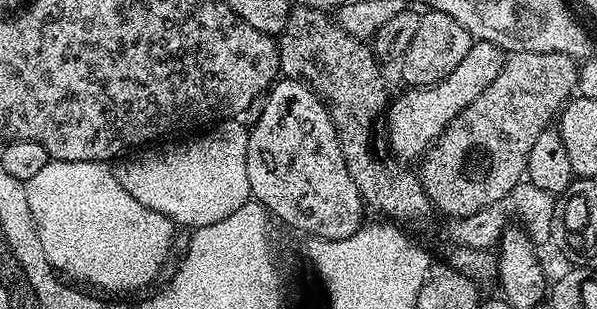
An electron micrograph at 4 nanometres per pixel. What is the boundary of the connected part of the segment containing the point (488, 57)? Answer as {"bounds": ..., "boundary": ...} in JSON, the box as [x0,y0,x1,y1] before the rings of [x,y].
{"bounds":[386,40,506,161],"boundary":[[[477,40],[470,46],[466,58],[446,74],[437,84],[430,84],[426,88],[408,90],[405,96],[400,96],[391,101],[386,108],[386,121],[388,120],[388,144],[392,147],[392,152],[397,161],[404,160],[419,161],[424,153],[436,143],[437,138],[444,133],[446,126],[474,98],[498,78],[506,59],[504,49],[494,46],[485,40]]]}

